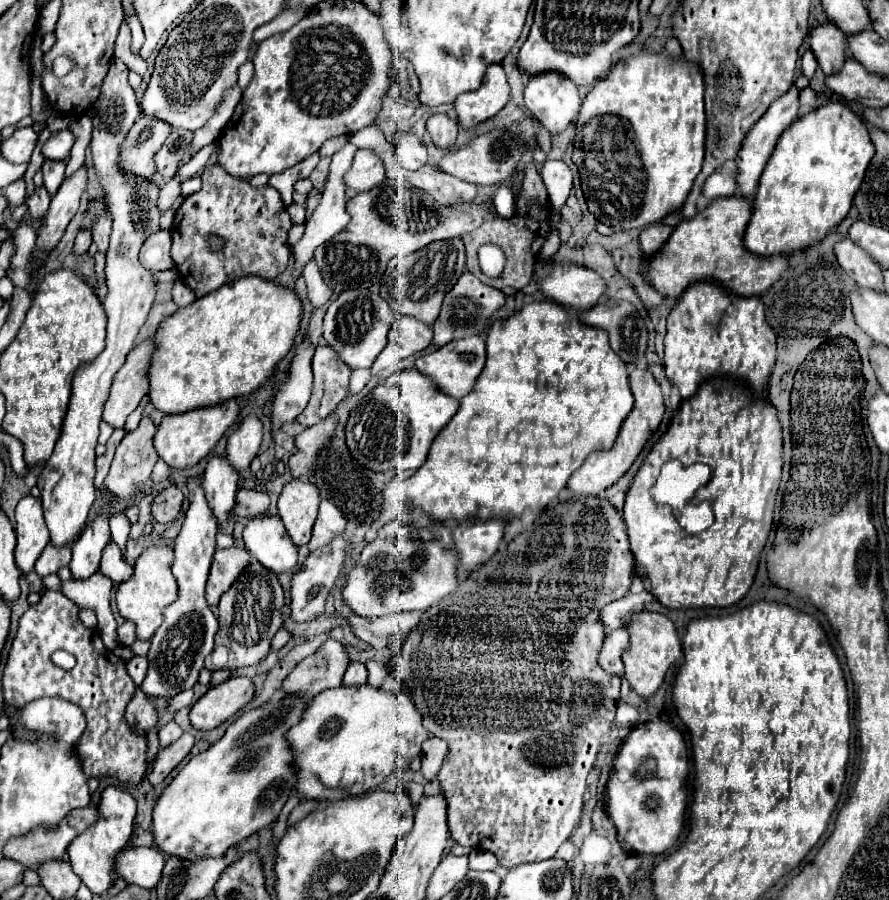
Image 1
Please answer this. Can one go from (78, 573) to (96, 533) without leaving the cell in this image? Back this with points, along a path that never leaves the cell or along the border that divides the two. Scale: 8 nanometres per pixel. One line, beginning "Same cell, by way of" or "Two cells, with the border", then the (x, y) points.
Same cell, by way of (80, 555), (94, 546)

